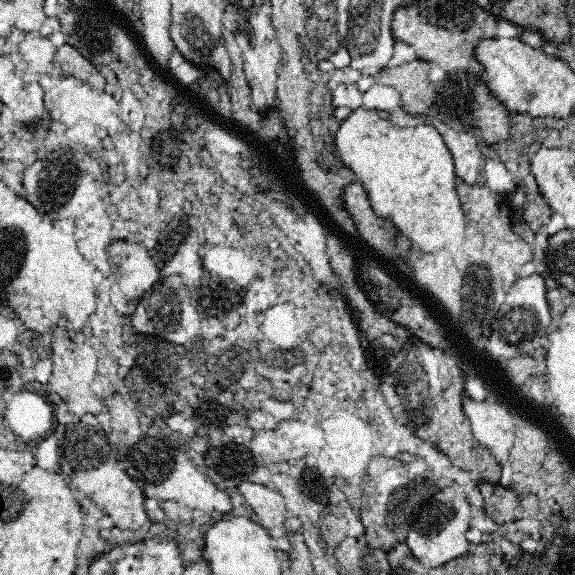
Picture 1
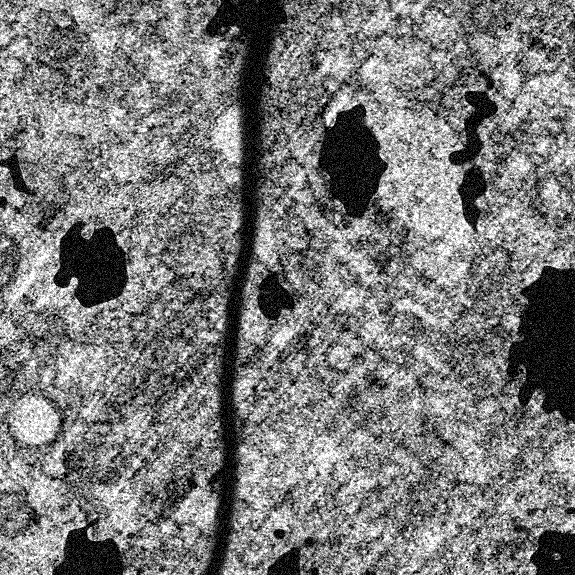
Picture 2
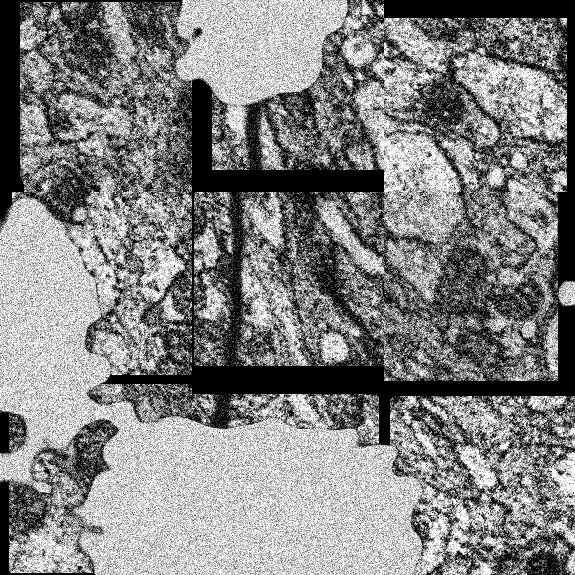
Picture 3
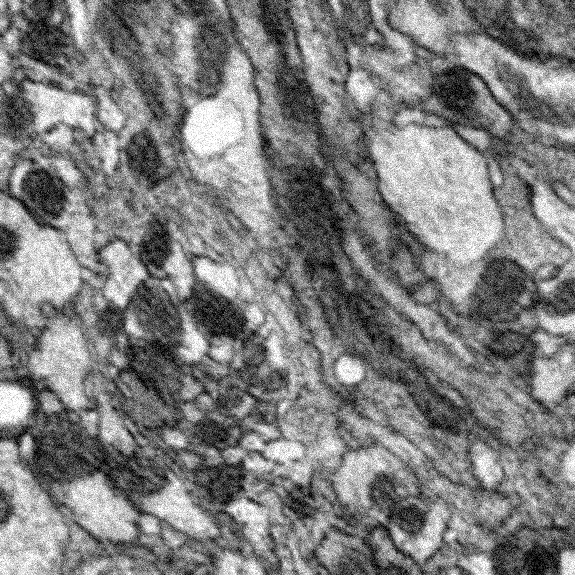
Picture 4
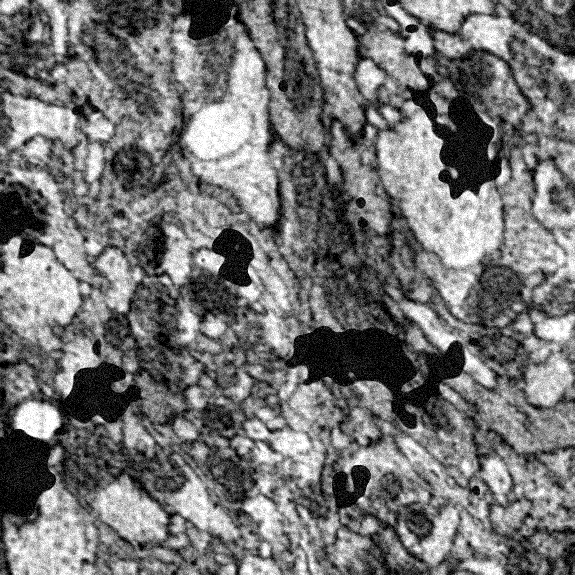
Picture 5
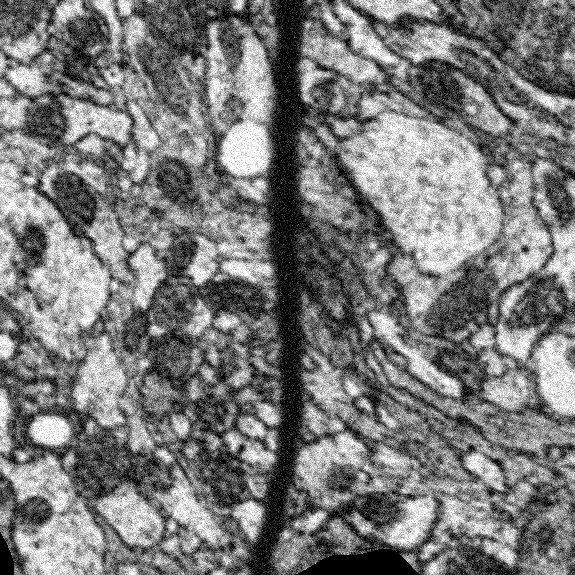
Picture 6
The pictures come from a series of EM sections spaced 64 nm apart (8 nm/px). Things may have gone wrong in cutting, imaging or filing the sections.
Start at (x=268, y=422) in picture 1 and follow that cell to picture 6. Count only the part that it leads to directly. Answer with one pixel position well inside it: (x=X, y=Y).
(x=248, y=424)

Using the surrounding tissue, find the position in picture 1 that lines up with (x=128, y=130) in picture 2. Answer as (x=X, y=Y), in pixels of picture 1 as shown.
(x=138, y=120)

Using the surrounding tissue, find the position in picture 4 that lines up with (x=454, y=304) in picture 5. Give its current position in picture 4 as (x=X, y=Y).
(x=457, y=303)

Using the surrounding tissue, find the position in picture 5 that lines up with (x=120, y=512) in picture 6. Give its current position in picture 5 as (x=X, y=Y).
(x=118, y=510)

